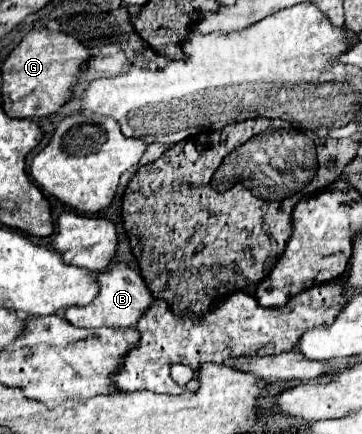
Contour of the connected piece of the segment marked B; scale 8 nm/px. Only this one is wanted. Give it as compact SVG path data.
M113 259L105 271L97 271L93 277L99 285L97 297L89 305L73 305L65 309L65 319L77 327L133 327L137 317L145 313L145 307L149 307L149 301L153 301L153 295L141 275L135 273L125 261Z

